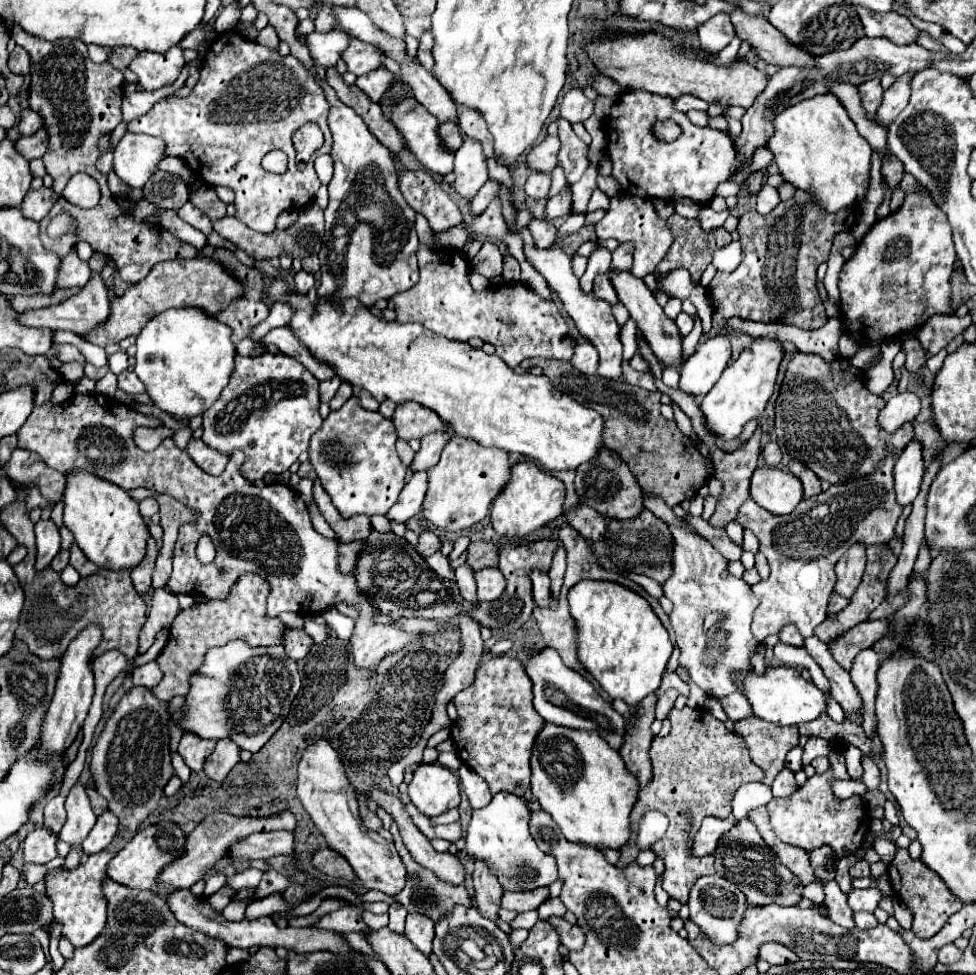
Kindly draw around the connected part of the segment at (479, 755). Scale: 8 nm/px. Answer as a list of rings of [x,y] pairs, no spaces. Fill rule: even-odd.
[[[509,655],[487,657],[477,669],[473,685],[459,691],[453,699],[459,713],[457,721],[451,725],[451,739],[455,743],[455,751],[469,769],[473,769],[479,777],[487,781],[491,793],[507,791],[513,795],[525,795],[525,791],[529,789],[531,747],[535,743],[537,733],[543,727],[543,719],[533,709],[531,699],[533,699],[531,679],[527,679],[523,663],[517,657],[509,657]]]

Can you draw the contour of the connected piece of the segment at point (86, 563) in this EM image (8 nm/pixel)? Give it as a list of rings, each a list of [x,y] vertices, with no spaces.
[[[73,543],[71,545],[71,549],[69,549],[69,553],[71,553],[71,559],[69,559],[69,563],[79,571],[79,575],[81,577],[87,577],[87,575],[93,575],[95,571],[97,571],[97,565],[95,563],[91,563],[85,555],[83,555],[83,551]]]

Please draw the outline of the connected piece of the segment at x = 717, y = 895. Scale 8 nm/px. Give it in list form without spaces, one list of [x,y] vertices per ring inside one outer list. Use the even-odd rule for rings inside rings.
[[[711,875],[711,877],[701,877],[697,879],[697,883],[691,889],[689,901],[687,901],[689,909],[691,909],[691,921],[697,923],[701,927],[701,931],[715,943],[715,945],[727,945],[727,943],[735,943],[735,939],[739,937],[739,923],[743,921],[745,911],[749,909],[749,903],[745,899],[745,895],[739,891],[739,887],[735,887],[733,883],[729,883],[723,877]]]

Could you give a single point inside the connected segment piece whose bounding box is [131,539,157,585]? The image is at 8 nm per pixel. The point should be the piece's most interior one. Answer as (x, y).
(142, 574)

